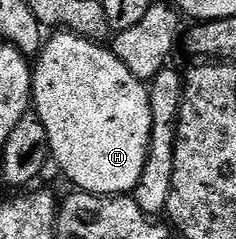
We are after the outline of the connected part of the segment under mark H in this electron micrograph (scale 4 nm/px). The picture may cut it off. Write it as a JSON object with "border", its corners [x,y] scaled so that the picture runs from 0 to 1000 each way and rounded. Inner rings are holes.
{"border":[[[242,138],[225,167],[195,176],[178,192],[174,226],[153,234],[140,289],[140,439],[136,460],[182,506],[199,540],[199,590],[208,594],[208,640],[220,678],[258,695],[258,715],[314,770],[331,799],[377,799],[390,816],[547,816],[576,803],[589,757],[606,741],[606,707],[623,674],[631,636],[631,594],[640,590],[640,423],[631,418],[627,360],[602,335],[572,326],[555,289],[504,255],[504,238],[479,230],[458,192],[394,180],[377,163],[339,163],[331,146],[305,138]]]}

